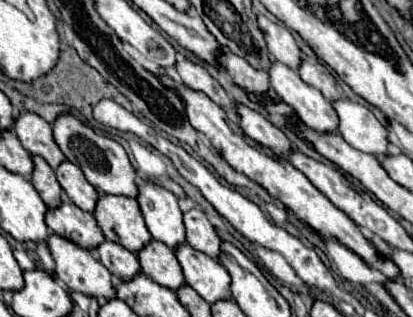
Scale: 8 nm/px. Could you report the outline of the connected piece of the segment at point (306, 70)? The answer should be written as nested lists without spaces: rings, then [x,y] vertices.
[[[305,54],[301,56],[301,66],[299,66],[299,76],[303,78],[303,82],[307,82],[309,86],[317,88],[327,100],[331,98],[343,98],[343,94],[337,92],[335,88],[335,78],[331,76],[331,72],[319,64],[319,62],[311,62]]]

